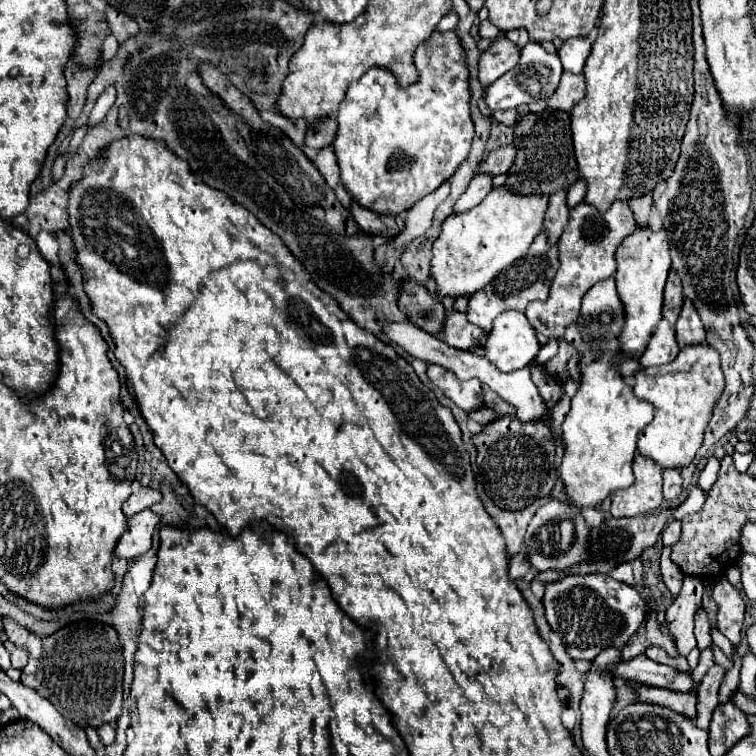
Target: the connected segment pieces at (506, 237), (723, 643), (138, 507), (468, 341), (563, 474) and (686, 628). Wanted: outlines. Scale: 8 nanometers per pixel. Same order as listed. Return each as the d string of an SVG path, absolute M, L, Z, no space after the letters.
M495 188L485 200L463 214L451 214L441 228L439 238L433 242L431 276L437 284L437 296L471 296L487 286L501 270L523 258L533 238L543 228L543 214L547 198L519 198L507 190Z
M713 628L713 630L711 630L711 640L713 640L713 644L715 644L715 646L719 646L719 648L721 648L729 658L731 658L733 644L731 644L731 642L729 642L729 640L727 640L727 638L717 630L717 628Z
M143 486L139 488L139 492L131 494L125 504L123 504L123 512L125 516L133 516L145 508L151 508L155 502L161 500L161 490L159 488L151 488L151 486Z
M453 312L447 316L443 330L441 330L441 340L445 340L449 346L453 348L461 348L461 350L473 350L475 340L485 338L485 332L475 328L471 322L467 322L465 314Z
M615 280L597 282L583 296L583 314L579 322L565 332L565 340L573 342L581 354L581 388L571 400L571 410L563 422L563 460L559 478L563 480L567 502L579 510L593 508L613 492L633 484L633 456L637 434L651 422L653 406L635 398L633 388L623 382L615 366L609 362L617 356L617 334L623 328L623 304L615 294Z
M687 576L681 594L665 610L665 630L675 640L679 656L687 656L697 644L693 636L693 614L701 606L701 594L703 582Z

